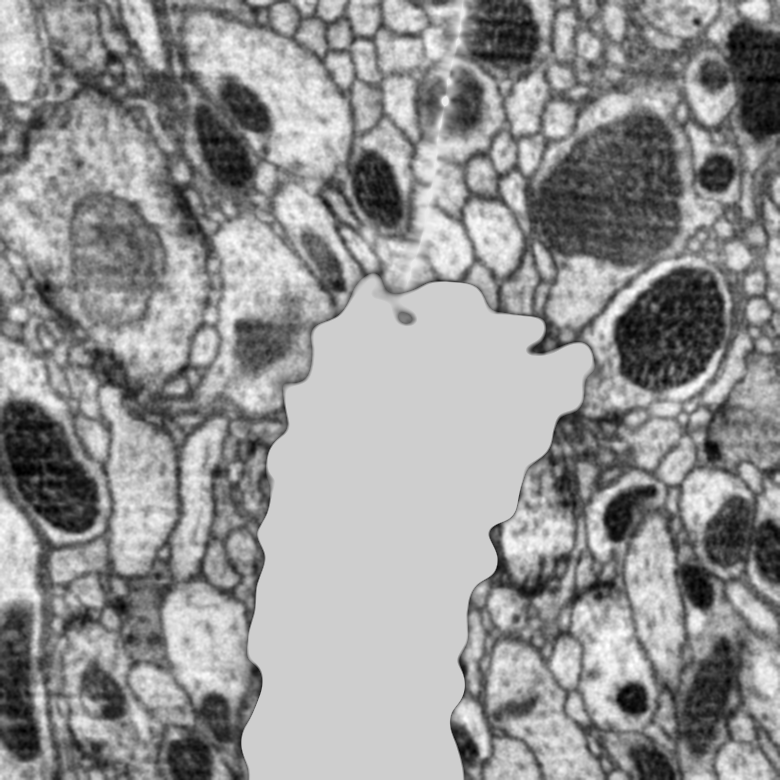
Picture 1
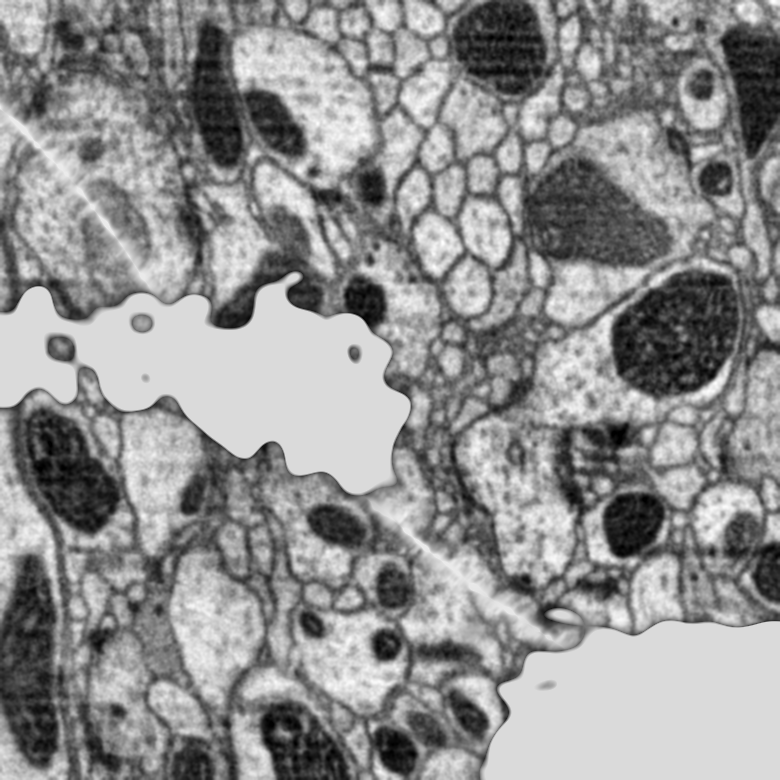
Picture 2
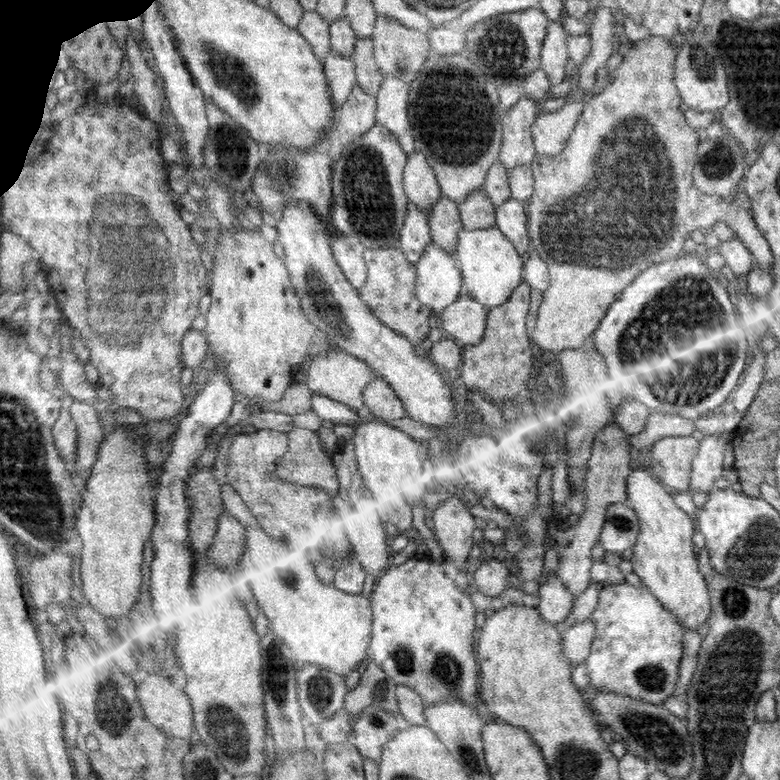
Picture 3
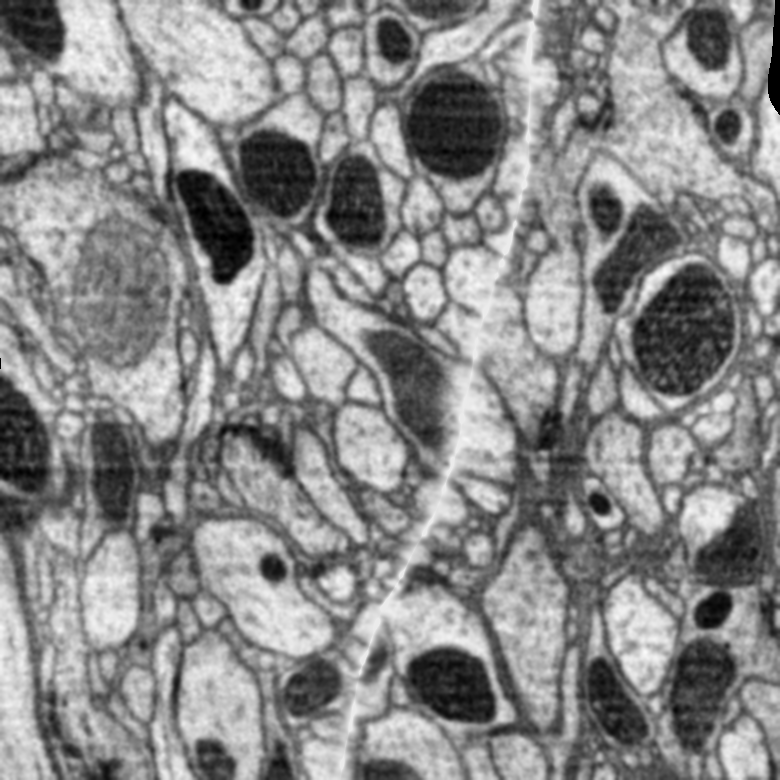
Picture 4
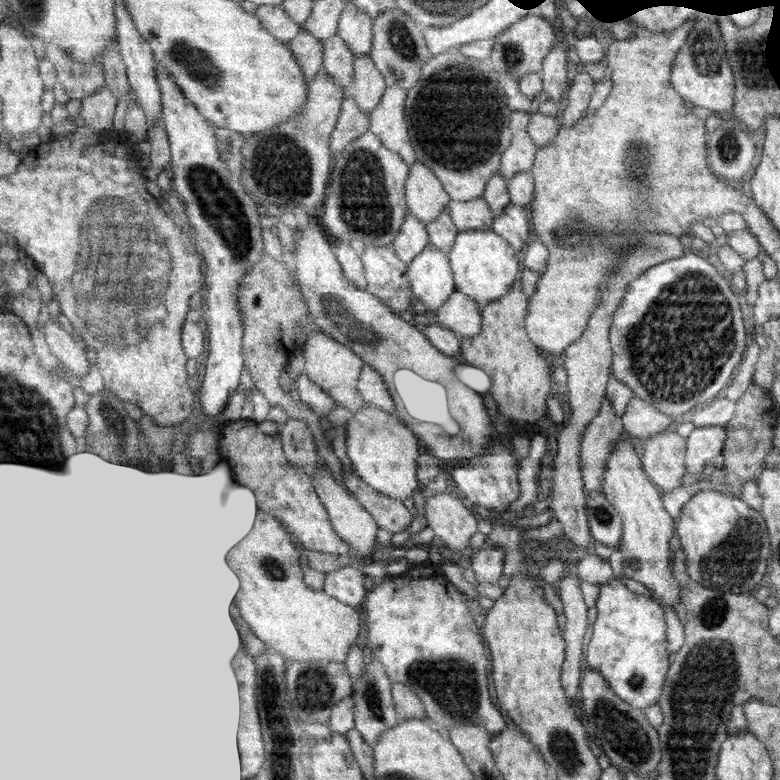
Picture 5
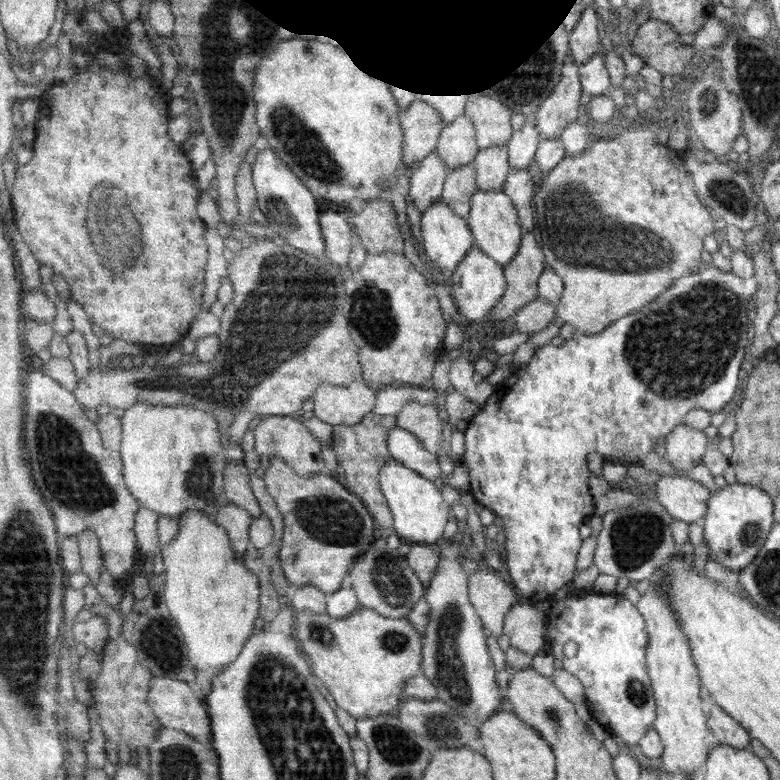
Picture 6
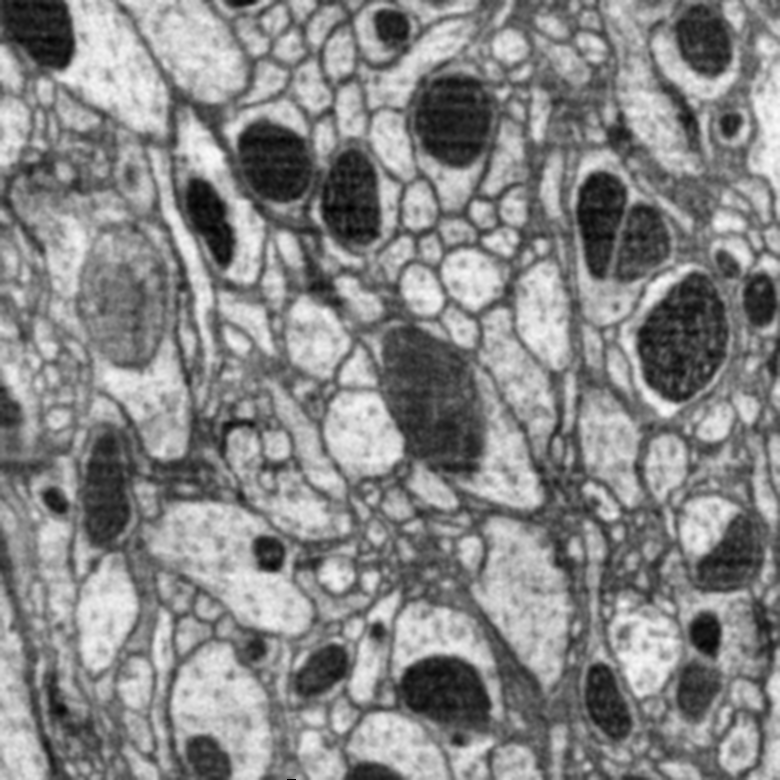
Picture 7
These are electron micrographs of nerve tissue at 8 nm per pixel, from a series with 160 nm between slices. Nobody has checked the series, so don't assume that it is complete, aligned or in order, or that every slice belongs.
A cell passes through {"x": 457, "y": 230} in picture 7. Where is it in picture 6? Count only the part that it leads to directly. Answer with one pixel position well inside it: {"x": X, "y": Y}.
{"x": 493, "y": 166}

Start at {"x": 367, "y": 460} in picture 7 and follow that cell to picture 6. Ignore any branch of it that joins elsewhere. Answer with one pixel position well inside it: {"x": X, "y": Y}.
{"x": 420, "y": 514}

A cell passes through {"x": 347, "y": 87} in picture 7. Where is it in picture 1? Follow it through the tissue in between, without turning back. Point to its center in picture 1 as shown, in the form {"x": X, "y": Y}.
{"x": 365, "y": 54}

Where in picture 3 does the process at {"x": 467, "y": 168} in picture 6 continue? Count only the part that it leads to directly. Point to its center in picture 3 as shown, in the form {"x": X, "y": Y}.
{"x": 446, "y": 222}

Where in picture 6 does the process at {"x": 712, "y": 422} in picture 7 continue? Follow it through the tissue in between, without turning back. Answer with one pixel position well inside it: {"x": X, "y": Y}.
{"x": 687, "y": 499}

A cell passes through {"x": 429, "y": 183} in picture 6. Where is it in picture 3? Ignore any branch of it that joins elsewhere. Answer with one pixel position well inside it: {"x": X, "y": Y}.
{"x": 417, "y": 237}

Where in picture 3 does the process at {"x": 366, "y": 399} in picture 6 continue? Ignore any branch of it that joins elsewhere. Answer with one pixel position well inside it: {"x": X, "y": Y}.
{"x": 342, "y": 377}

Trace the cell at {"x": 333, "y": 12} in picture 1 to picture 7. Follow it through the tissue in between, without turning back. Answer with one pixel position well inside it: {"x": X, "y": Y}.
{"x": 291, "y": 49}

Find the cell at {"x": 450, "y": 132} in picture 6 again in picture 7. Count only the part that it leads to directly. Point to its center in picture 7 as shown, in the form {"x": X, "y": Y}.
{"x": 421, "y": 212}

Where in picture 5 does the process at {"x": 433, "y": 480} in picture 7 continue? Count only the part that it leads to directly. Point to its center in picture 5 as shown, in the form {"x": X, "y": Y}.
{"x": 448, "y": 518}

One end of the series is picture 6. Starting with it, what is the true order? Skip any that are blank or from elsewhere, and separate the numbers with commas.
6, 2, 1, 3, 5, 4, 7

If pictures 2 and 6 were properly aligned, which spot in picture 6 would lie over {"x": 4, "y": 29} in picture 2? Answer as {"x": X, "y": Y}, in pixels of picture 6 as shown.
{"x": 10, "y": 34}

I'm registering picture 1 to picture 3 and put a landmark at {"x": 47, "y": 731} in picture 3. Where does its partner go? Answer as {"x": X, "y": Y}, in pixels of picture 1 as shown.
{"x": 27, "y": 702}

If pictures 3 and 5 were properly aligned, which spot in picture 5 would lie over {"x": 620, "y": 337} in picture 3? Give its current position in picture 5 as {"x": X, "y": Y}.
{"x": 625, "y": 328}

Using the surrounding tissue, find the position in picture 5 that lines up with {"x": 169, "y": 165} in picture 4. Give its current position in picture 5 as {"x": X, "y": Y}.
{"x": 171, "y": 158}

